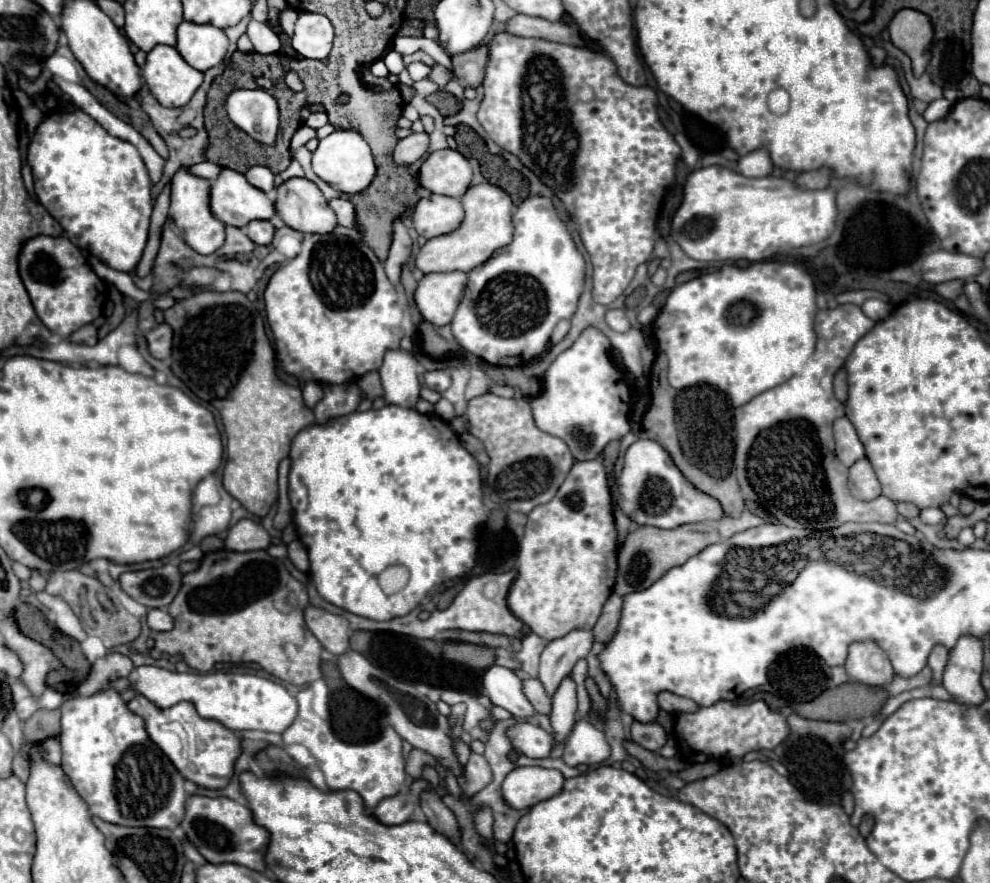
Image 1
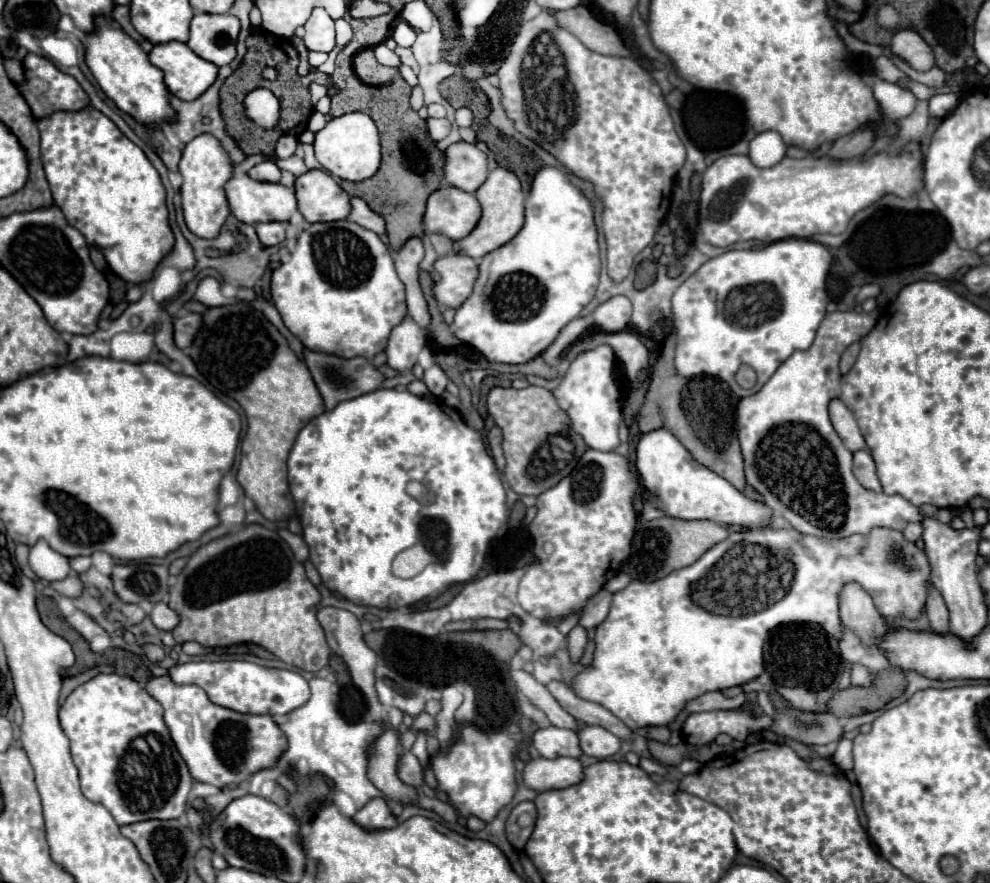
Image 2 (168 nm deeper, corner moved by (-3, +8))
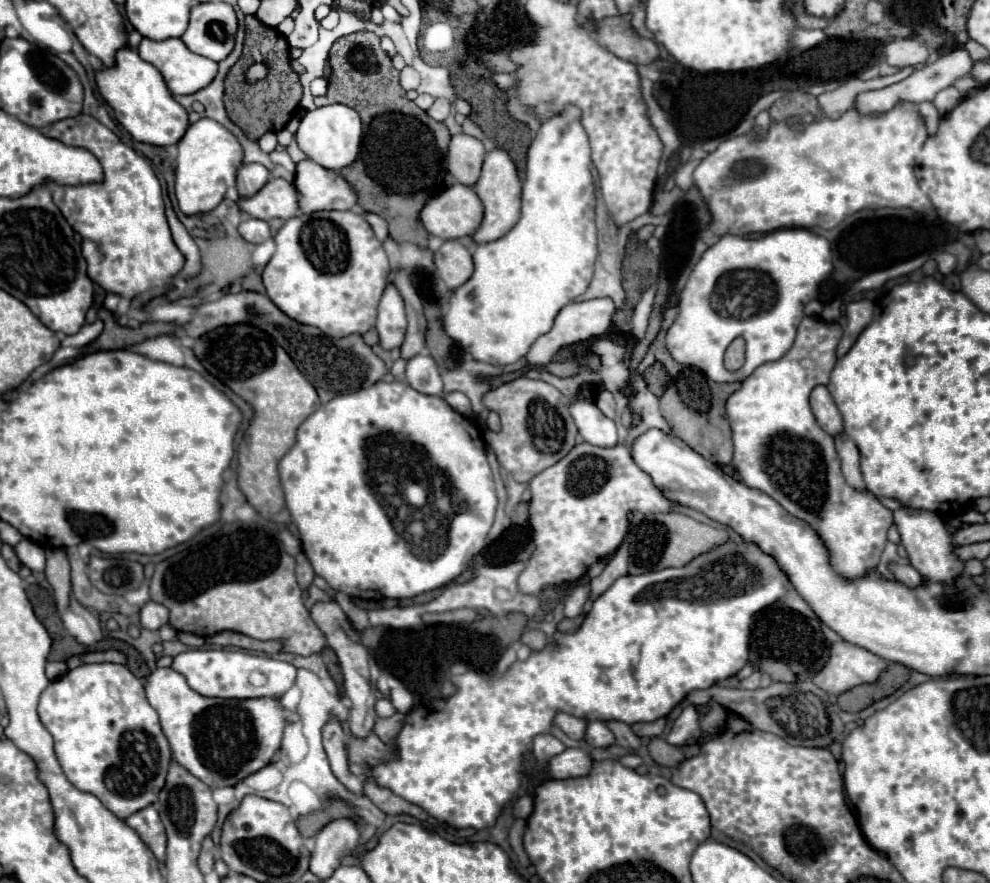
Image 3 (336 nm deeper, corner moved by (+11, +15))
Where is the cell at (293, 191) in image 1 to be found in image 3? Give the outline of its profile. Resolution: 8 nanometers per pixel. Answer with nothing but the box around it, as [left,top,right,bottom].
[296,160,358,212]

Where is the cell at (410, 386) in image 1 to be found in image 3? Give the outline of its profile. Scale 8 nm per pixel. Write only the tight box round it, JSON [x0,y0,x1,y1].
[376,282,406,350]

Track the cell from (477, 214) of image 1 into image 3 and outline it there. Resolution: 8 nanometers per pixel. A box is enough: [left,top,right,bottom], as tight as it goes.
[474,148,522,244]

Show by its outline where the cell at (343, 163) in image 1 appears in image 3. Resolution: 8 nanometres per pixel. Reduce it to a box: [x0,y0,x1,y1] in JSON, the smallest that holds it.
[296,104,362,170]

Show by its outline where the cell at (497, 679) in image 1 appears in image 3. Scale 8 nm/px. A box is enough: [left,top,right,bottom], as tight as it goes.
[554,712,588,740]

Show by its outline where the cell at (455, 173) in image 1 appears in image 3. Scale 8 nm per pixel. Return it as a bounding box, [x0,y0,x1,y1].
[448,134,484,186]

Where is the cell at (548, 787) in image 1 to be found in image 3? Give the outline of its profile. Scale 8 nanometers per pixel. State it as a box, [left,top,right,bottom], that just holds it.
[550,748,592,778]

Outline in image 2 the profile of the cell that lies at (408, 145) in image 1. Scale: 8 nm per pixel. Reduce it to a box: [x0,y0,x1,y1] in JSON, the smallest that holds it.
[428,119,450,143]

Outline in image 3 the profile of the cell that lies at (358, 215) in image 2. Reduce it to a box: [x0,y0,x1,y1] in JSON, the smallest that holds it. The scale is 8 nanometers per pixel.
[364,212,390,242]

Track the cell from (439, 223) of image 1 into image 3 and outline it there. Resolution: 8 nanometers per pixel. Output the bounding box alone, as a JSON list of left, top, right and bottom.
[420,184,484,240]

